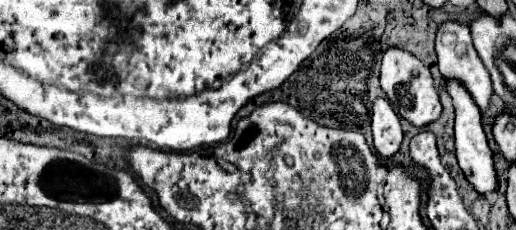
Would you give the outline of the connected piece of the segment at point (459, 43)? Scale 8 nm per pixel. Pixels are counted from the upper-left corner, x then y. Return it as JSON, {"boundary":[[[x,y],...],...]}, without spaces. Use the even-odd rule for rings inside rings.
{"boundary":[[[442,22],[438,26],[438,32],[436,32],[436,54],[438,54],[438,66],[440,66],[442,76],[444,78],[458,78],[468,88],[474,102],[482,110],[486,110],[488,100],[492,96],[492,84],[490,84],[488,70],[484,70],[484,64],[482,64],[478,52],[474,50],[468,26],[466,24],[456,24],[456,22]]]}

